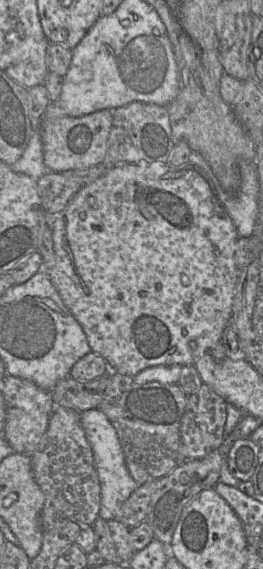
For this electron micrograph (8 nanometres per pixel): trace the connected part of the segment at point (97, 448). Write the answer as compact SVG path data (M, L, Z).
M98 408L85 410L80 413L81 425L89 441L94 457L101 487L101 504L99 517L109 521L119 515L119 510L129 496L139 487L130 475L123 448L118 434L108 417Z

